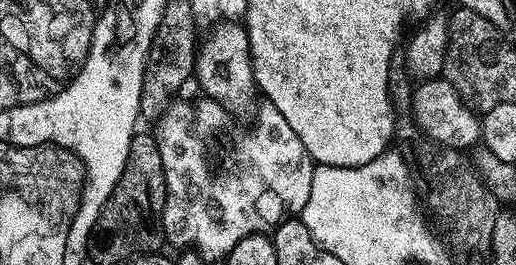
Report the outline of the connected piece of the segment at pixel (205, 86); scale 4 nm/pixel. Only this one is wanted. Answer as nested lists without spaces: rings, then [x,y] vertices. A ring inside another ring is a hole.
[[[220,21],[210,28],[207,40],[198,44],[195,53],[195,70],[193,72],[194,82],[199,82],[199,87],[203,90],[202,94],[210,99],[212,103],[218,103],[224,112],[231,115],[252,114],[256,106],[257,88],[255,85],[255,74],[251,64],[251,46],[247,36],[247,28],[239,21]]]

